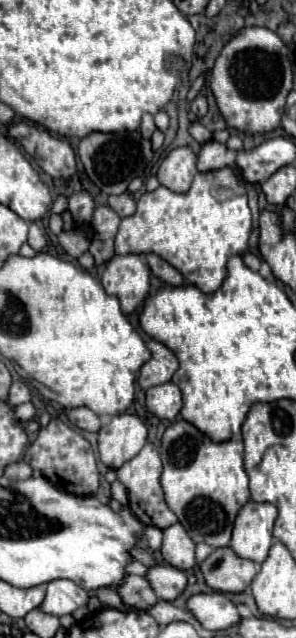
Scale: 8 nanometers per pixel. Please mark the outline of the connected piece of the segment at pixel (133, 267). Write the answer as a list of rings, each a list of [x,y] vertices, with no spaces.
[[[116,254],[106,262],[102,286],[108,294],[116,294],[124,306],[124,314],[142,308],[150,292],[150,270],[138,254]]]

